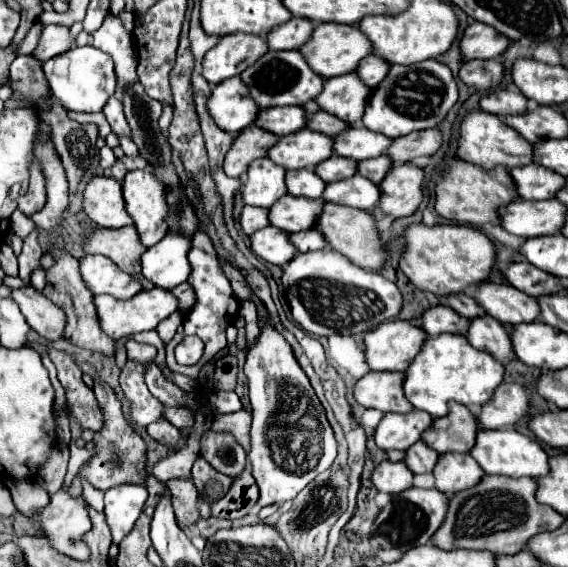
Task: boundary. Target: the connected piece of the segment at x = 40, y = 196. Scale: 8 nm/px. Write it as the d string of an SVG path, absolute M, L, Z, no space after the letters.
M33 159L33 163L31 163L29 191L27 191L27 195L23 195L23 197L19 199L17 209L19 209L23 215L31 217L32 214L43 209L45 199L47 199L47 195L45 195L45 177L43 177L43 173L41 173L41 167L39 167L37 161Z

